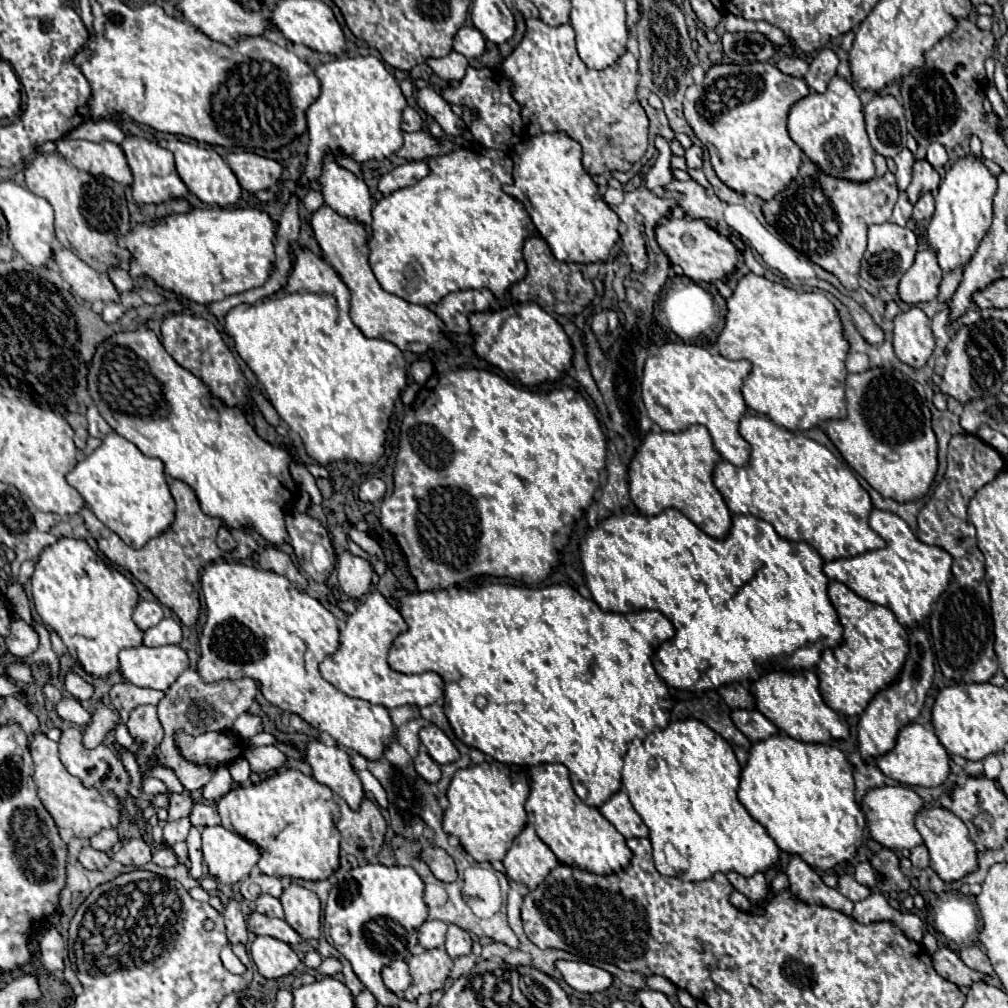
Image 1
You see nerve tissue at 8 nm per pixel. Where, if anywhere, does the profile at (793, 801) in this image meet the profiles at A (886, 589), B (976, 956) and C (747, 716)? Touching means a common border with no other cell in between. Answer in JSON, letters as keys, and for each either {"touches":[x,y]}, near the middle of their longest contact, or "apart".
{"A":"apart","B":"apart","C":{"touches":[766,737]}}

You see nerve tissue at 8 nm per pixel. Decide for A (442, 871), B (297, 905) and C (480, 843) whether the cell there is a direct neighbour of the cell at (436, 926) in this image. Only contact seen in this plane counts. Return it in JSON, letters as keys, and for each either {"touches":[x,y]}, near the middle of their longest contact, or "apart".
{"A":"apart","B":"apart","C":"apart"}

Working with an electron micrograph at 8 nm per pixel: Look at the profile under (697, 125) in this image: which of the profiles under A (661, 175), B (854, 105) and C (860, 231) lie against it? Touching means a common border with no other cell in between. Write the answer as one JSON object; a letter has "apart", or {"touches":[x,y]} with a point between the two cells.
{"A":"apart","B":{"touches":[787,124]},"C":{"touches":[788,185]}}

